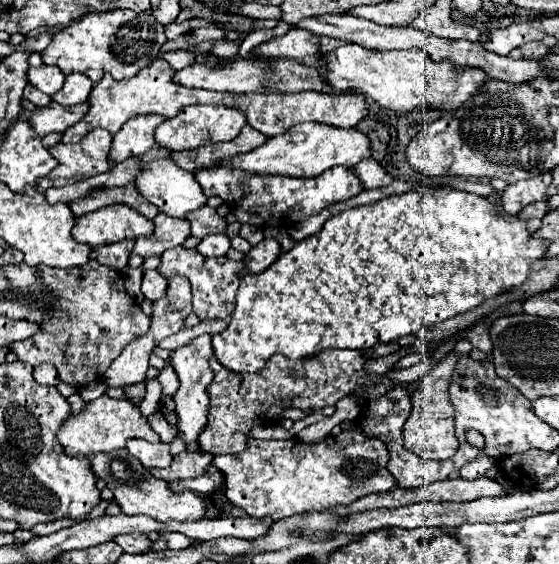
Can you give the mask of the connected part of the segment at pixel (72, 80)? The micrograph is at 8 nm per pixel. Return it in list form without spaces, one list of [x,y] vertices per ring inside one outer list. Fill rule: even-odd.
[[[74,72],[74,74],[66,76],[62,90],[58,90],[52,96],[52,100],[58,102],[58,104],[62,104],[62,106],[76,106],[78,102],[86,102],[88,100],[90,90],[92,90],[90,78]]]

